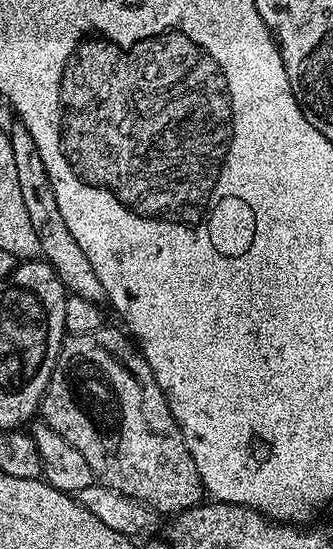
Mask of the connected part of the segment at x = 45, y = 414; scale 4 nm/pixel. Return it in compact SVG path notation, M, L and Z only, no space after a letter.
M103 326L91 334L69 336L62 343L45 396L41 399L40 419L49 424L55 434L63 434L63 438L87 458L96 483L137 500L158 514L186 512L202 503L206 495L199 470L195 470L181 427L175 422L163 390L159 390L151 374L151 366L131 343L130 337L121 332Z

